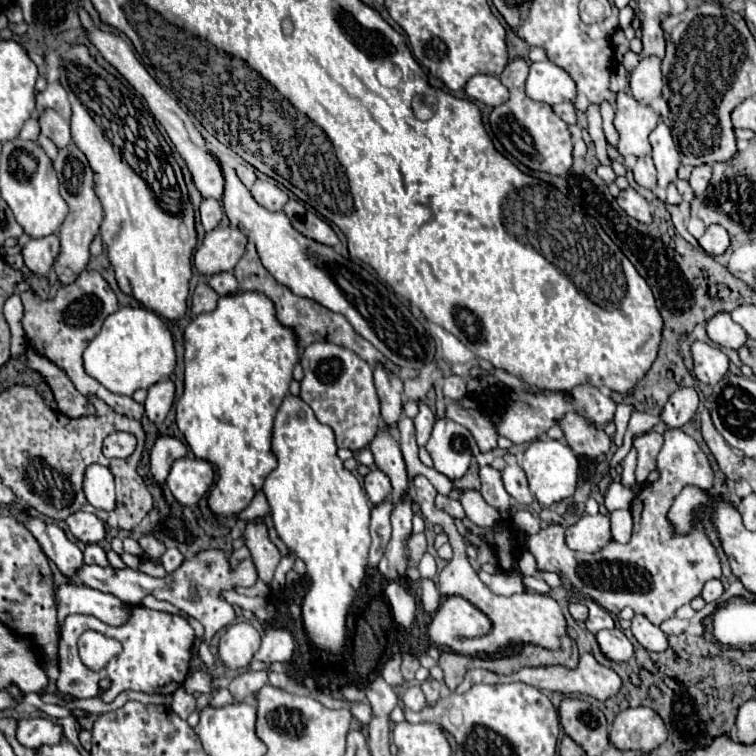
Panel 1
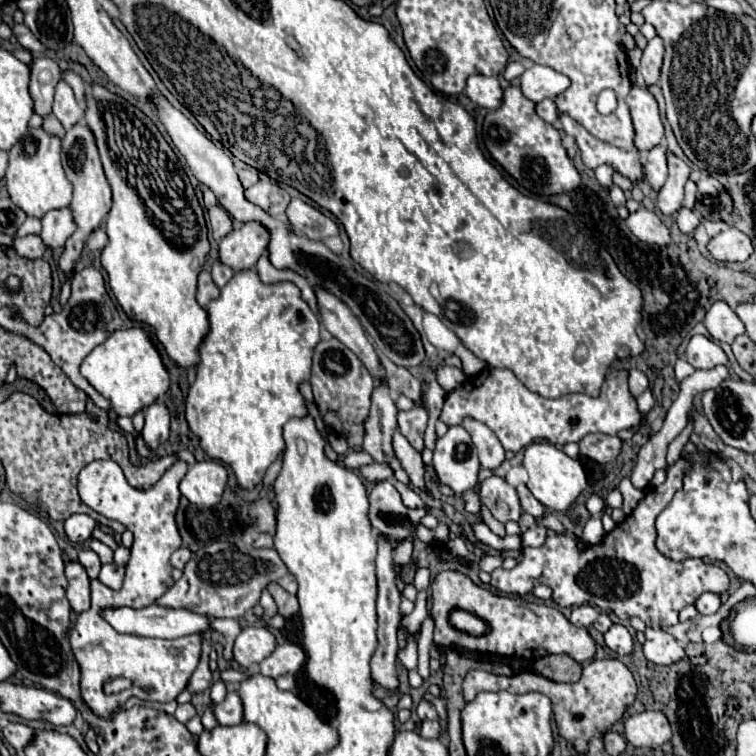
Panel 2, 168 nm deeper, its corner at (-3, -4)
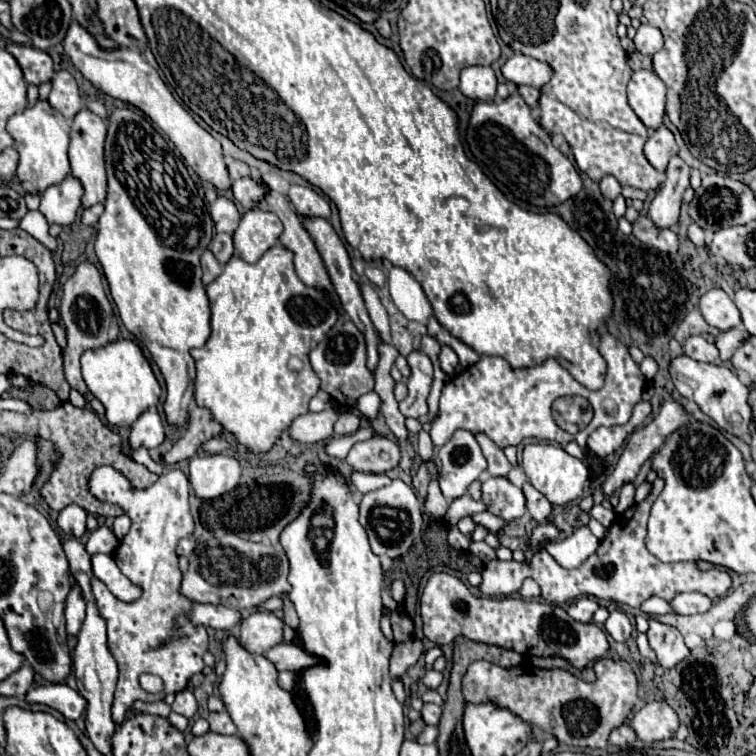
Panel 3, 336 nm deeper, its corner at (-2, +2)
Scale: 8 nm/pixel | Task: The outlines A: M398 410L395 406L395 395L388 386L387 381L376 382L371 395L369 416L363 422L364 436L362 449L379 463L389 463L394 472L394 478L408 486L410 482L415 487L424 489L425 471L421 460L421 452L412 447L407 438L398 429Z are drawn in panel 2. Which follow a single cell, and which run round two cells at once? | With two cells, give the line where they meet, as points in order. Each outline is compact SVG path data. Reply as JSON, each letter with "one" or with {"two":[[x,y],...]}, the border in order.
{"A":{"two":[[397,428],[391,438],[392,450],[410,481]]}}

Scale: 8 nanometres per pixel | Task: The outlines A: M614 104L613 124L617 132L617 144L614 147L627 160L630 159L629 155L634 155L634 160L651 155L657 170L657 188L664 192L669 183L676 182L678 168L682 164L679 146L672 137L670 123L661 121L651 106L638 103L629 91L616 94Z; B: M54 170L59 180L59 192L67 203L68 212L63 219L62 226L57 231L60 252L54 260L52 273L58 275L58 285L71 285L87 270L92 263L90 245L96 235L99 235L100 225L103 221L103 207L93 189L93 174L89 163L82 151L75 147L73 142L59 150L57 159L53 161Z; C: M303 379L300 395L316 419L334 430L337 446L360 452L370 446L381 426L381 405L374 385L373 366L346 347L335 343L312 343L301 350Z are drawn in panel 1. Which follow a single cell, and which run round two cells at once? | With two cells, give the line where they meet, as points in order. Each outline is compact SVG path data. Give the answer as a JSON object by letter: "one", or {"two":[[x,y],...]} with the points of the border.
{"A":{"two":[[659,119],[648,136],[651,154]]},"B":"one","C":"one"}

